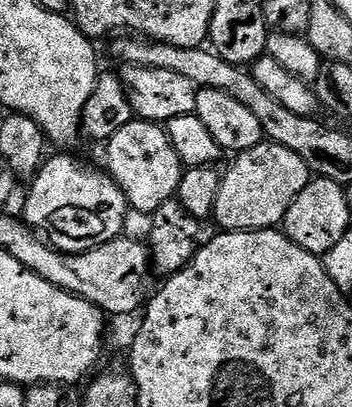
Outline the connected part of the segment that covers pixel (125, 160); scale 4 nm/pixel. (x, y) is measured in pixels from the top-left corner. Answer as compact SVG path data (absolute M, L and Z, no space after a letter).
M134 118L132 123L123 125L123 129L115 133L115 137L107 140L106 147L109 147L105 151L105 159L109 162L108 174L112 175L113 180L120 185L126 201L134 212L142 211L145 217L152 216L153 212L159 209L159 205L176 196L183 168L179 161L179 153L175 151L175 145L171 145L168 130L162 124L150 123L148 119Z

